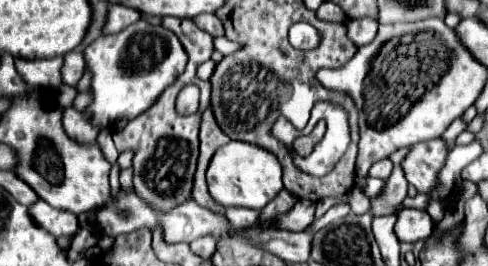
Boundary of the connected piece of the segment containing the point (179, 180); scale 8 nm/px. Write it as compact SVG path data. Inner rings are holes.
M162 17L162 25L170 31L174 31L186 53L188 53L188 65L186 71L156 99L156 103L132 119L124 131L114 131L112 139L118 151L132 149L134 155L134 187L142 199L148 199L154 207L174 207L176 203L184 203L184 199L190 197L192 185L194 185L194 171L196 171L196 159L198 159L198 131L200 131L200 119L204 109L210 105L210 83L196 77L196 67L210 59L212 55L212 37L204 31L200 31L192 19L176 19L176 17ZM188 83L194 83L200 87L200 107L196 115L178 115L174 109L176 95L180 89Z

